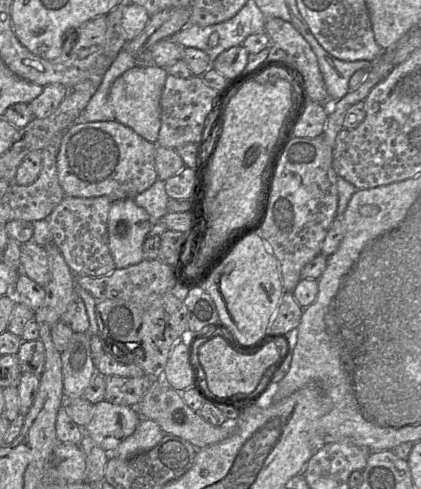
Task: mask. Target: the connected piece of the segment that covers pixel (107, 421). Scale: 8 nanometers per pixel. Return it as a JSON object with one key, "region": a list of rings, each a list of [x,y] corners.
{"region":[[[102,401],[94,404],[93,417],[83,429],[85,434],[110,454],[134,433],[140,420],[141,416],[132,406]]]}

